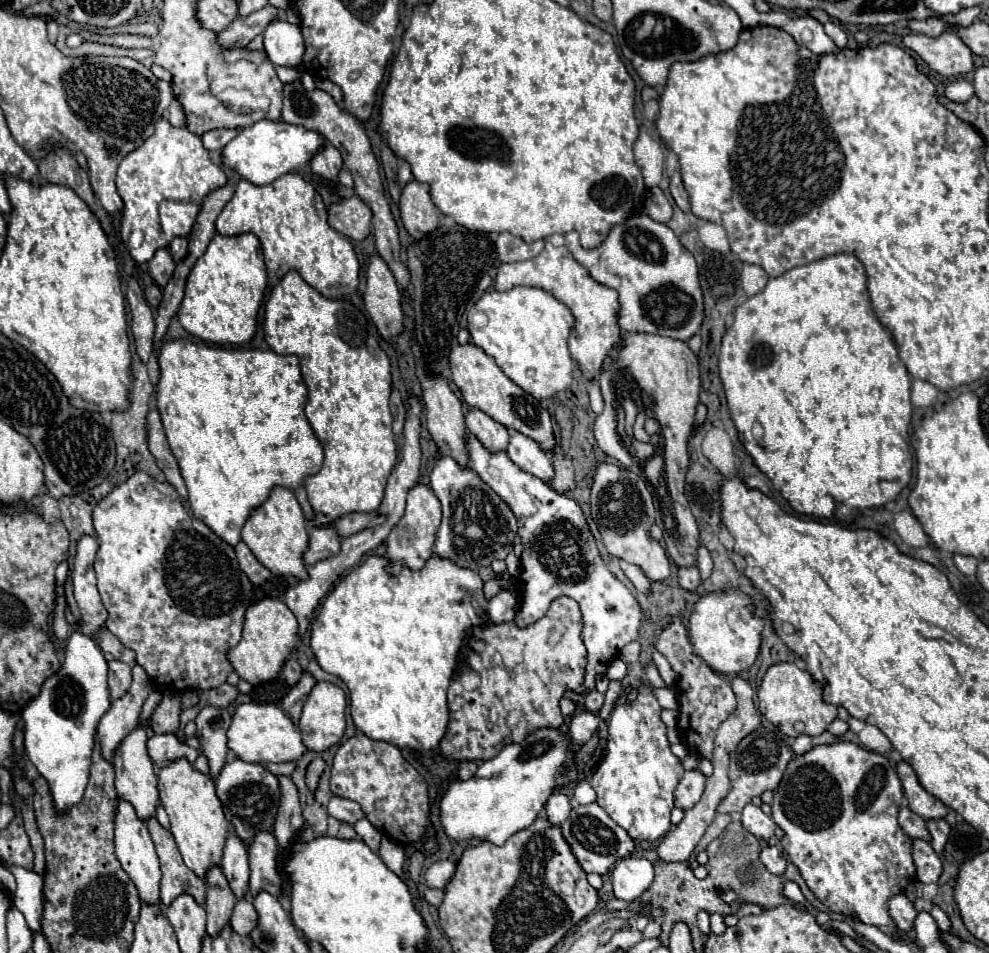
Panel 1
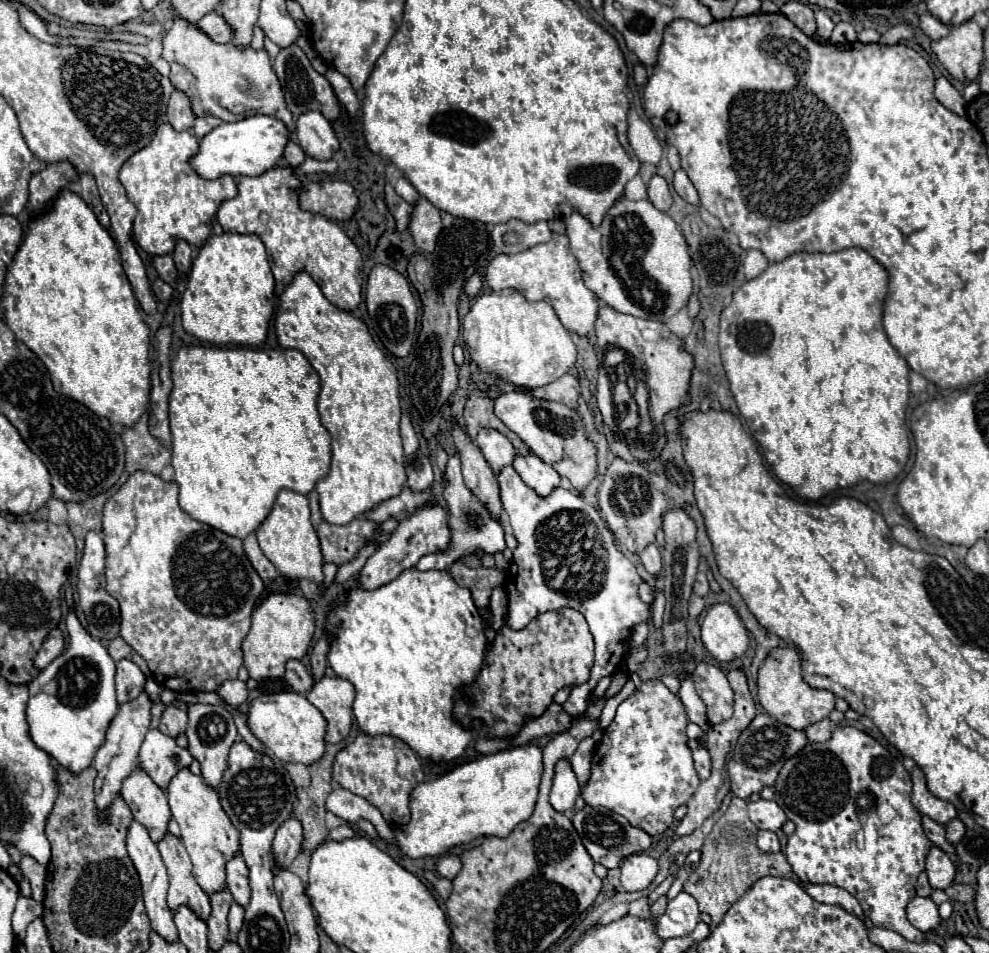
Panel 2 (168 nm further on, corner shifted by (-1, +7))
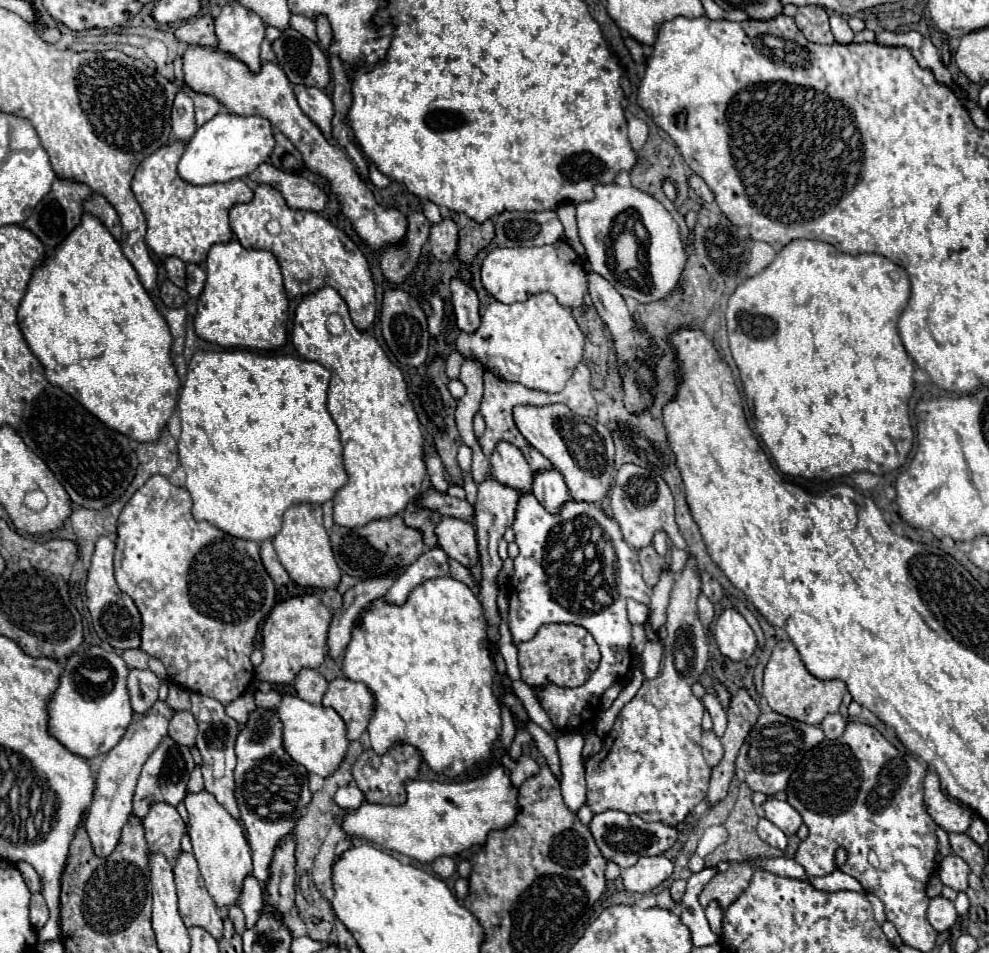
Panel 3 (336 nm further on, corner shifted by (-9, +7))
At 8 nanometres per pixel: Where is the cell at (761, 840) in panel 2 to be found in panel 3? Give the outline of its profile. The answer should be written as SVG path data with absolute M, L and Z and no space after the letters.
M761 818L759 824L757 824L757 834L761 836L761 840L765 840L767 844L779 848L779 850L785 850L787 846L787 836L783 834L783 830L779 830L773 822L769 822L767 818Z

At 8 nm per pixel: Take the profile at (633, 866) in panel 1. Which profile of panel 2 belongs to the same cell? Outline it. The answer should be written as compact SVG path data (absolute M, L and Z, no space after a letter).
M633 854L621 864L621 884L627 892L645 890L657 874L657 860L649 854Z

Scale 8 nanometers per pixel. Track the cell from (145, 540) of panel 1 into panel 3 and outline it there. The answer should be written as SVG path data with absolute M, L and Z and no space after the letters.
M159 474L151 476L119 516L115 580L141 612L141 650L163 662L171 682L227 706L253 682L255 668L249 656L255 650L259 624L275 604L275 584L261 564L259 544L233 538L209 522L197 522L191 506L191 494L185 488L173 486Z

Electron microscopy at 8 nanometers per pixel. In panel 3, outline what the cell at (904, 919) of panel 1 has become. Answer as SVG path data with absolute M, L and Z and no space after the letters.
M937 896L929 902L929 912L927 912L927 918L929 918L929 924L937 930L937 932L945 932L949 930L955 920L957 920L957 912L955 912L955 906L951 900L943 898L943 896Z

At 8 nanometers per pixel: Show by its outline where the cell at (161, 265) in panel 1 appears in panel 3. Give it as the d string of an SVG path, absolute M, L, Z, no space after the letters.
M171 256L171 258L167 258L165 268L167 268L167 278L169 278L175 286L185 288L185 262Z

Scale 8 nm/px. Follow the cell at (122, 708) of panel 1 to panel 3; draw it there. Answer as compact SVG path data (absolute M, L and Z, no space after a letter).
M157 700L149 712L133 714L133 722L129 724L125 736L113 750L109 750L107 758L103 760L97 772L95 798L85 818L85 828L93 844L93 852L99 858L105 858L115 850L119 836L121 836L121 828L125 826L125 822L129 822L129 816L131 816L131 800L133 800L133 792L135 792L135 784L141 774L141 768L145 760L151 756L151 752L167 736L167 726L173 714L175 710L169 708L167 702L161 702L161 700Z

